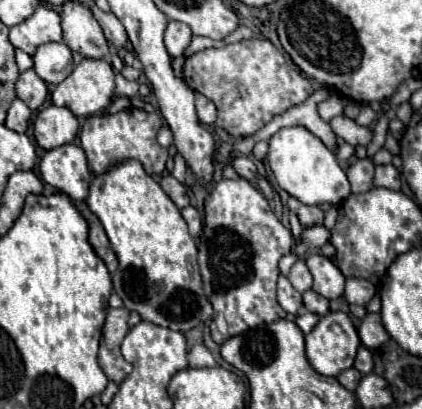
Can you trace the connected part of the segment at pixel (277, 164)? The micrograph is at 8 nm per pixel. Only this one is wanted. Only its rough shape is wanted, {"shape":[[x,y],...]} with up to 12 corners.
{"shape":[[301,125],[269,139],[279,187],[301,203],[341,203],[351,185]]}

